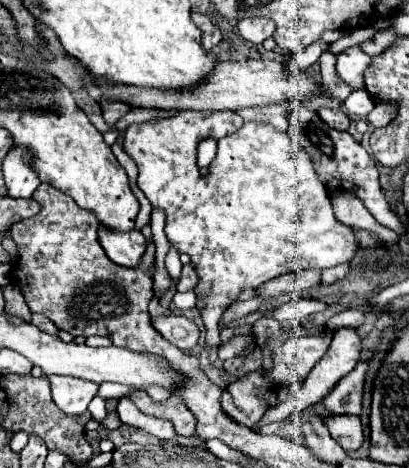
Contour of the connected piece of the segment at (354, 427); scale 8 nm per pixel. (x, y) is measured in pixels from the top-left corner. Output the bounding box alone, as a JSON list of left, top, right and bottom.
[325,416,363,450]

